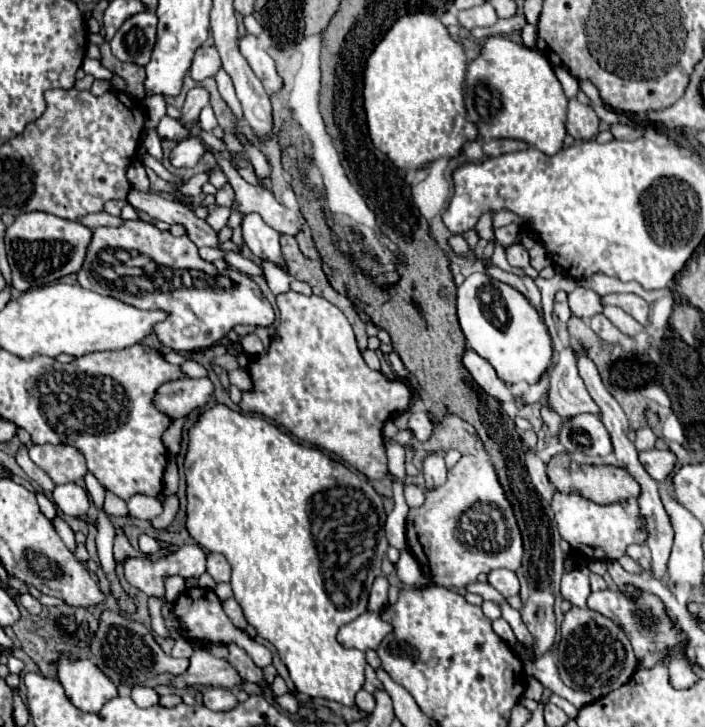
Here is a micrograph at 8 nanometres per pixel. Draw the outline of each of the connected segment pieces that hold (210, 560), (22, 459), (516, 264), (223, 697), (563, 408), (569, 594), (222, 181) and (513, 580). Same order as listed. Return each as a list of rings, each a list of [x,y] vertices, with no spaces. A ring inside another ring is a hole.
[[[209,554],[207,556],[207,572],[211,574],[211,578],[217,584],[231,580],[231,566],[229,566],[227,558],[221,554]]]
[[[21,444],[19,454],[17,454],[17,464],[23,468],[28,478],[34,481],[44,492],[53,492],[55,484],[51,478],[37,467],[29,458],[28,450]]]
[[[511,244],[507,248],[507,260],[513,268],[525,268],[529,264],[529,254],[521,244]]]
[[[203,688],[203,704],[209,710],[231,710],[237,706],[237,698],[225,688]]]
[[[571,346],[559,352],[557,366],[551,372],[549,406],[565,420],[579,412],[599,412],[577,372],[577,358]]]
[[[587,567],[565,572],[563,580],[561,580],[561,596],[565,600],[569,600],[573,606],[585,608],[587,604],[587,596],[591,594],[589,590],[589,574],[590,571]]]
[[[209,168],[209,170],[207,170],[207,176],[209,176],[209,182],[211,182],[215,188],[223,188],[223,186],[229,182],[221,168]]]
[[[491,570],[491,574],[487,574],[487,582],[505,598],[519,594],[519,580],[513,570]]]

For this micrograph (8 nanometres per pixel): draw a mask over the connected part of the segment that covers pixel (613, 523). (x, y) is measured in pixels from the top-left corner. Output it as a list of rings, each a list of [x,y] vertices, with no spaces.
[[[555,492],[551,508],[555,512],[561,538],[567,540],[571,548],[581,550],[585,556],[595,560],[607,560],[607,562],[619,560],[621,556],[625,556],[625,550],[629,544],[645,542],[649,534],[645,526],[645,518],[639,512],[631,514],[627,510],[627,502],[613,502],[607,506],[601,506],[591,500],[585,500],[579,494]]]

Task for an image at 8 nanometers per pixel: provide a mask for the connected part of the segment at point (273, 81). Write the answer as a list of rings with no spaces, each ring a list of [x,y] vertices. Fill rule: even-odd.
[[[245,34],[245,36],[239,40],[239,50],[241,50],[243,58],[249,62],[249,66],[251,66],[253,72],[255,72],[255,76],[261,80],[263,88],[265,88],[269,94],[271,94],[271,92],[277,92],[277,90],[283,86],[281,78],[277,76],[273,58],[261,48],[257,36]]]

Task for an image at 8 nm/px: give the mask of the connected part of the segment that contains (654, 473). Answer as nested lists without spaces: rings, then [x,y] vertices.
[[[653,448],[653,450],[639,452],[639,462],[643,464],[643,468],[647,470],[647,474],[651,478],[665,480],[671,474],[677,458],[675,458],[675,454],[671,450],[657,450],[657,448]]]

